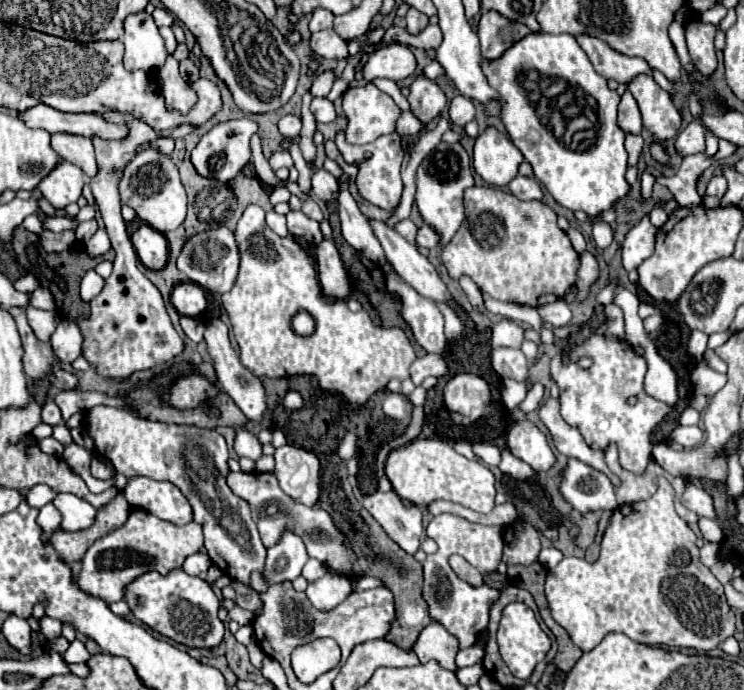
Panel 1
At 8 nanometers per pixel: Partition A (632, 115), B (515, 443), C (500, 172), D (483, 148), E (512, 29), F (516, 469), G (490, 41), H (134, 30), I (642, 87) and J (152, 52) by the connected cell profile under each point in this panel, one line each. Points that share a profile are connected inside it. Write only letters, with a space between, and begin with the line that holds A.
A
B
C D
E G
F
H J
I

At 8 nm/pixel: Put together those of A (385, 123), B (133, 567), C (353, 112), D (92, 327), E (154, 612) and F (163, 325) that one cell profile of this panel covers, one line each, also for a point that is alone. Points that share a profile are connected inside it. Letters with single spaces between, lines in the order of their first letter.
A C
B
D F
E

